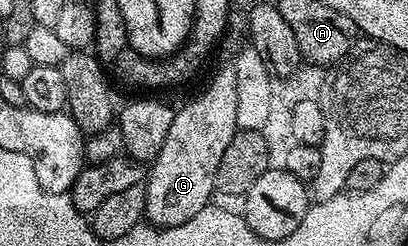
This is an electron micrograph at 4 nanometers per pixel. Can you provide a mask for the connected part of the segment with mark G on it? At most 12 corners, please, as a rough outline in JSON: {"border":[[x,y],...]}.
{"border":[[219,68],[182,109],[145,178],[146,219],[210,205],[240,131],[237,74]]}

